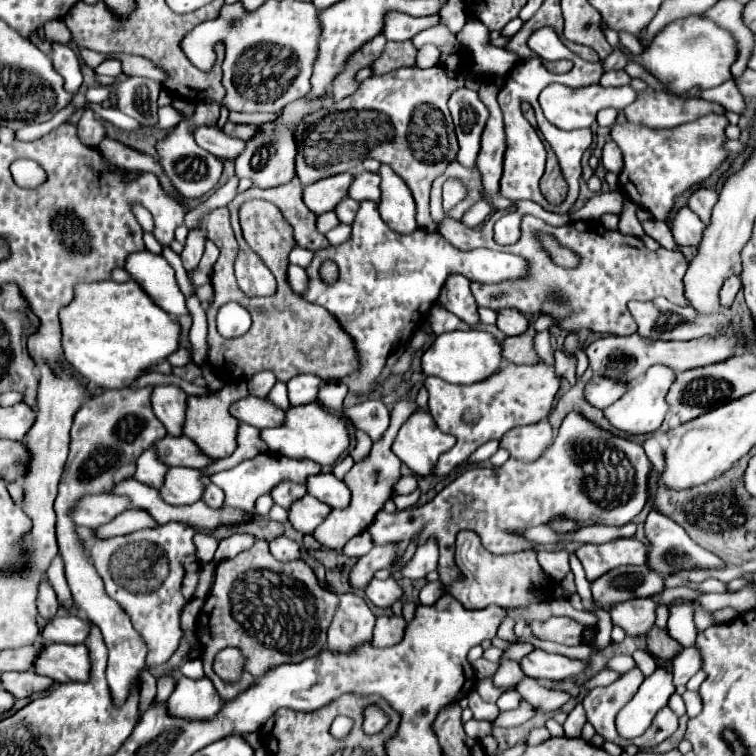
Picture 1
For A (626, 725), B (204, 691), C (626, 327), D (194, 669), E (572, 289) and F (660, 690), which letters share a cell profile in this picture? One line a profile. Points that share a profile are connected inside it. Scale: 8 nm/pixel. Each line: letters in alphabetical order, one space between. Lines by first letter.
A F
B
C E
D

